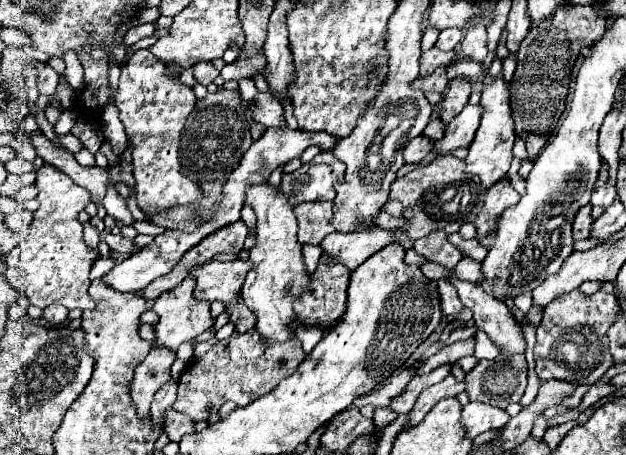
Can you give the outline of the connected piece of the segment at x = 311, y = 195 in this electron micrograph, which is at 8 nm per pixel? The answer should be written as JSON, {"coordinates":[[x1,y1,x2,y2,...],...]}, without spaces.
{"coordinates":[[323,151,297,171,283,175,279,189,293,205,303,201,333,201,335,183,343,179,343,171,343,163,331,151]]}

